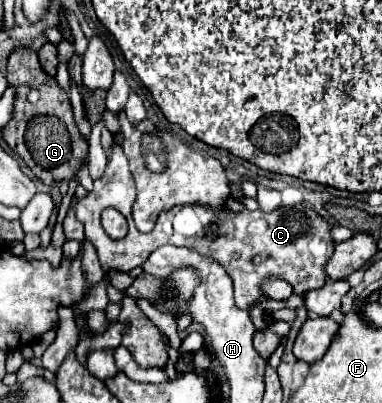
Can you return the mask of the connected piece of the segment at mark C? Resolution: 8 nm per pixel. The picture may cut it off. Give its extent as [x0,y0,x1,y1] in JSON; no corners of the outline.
[75,144,335,312]

